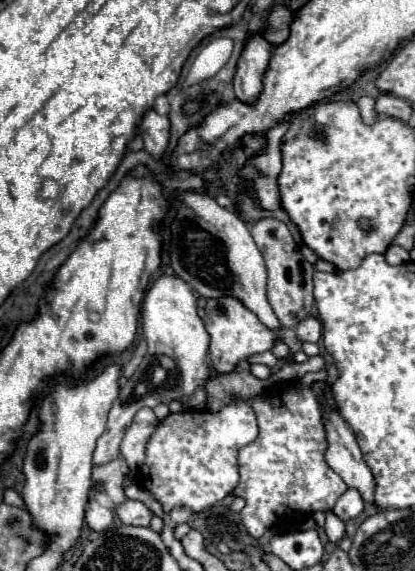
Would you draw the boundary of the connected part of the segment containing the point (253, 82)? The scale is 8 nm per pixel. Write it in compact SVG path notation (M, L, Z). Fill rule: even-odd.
M261 32L251 34L251 38L245 42L245 48L237 62L235 80L233 80L235 94L239 100L245 100L245 102L257 100L263 88L261 80L269 64L271 50L273 50L271 44L267 42L267 38Z

